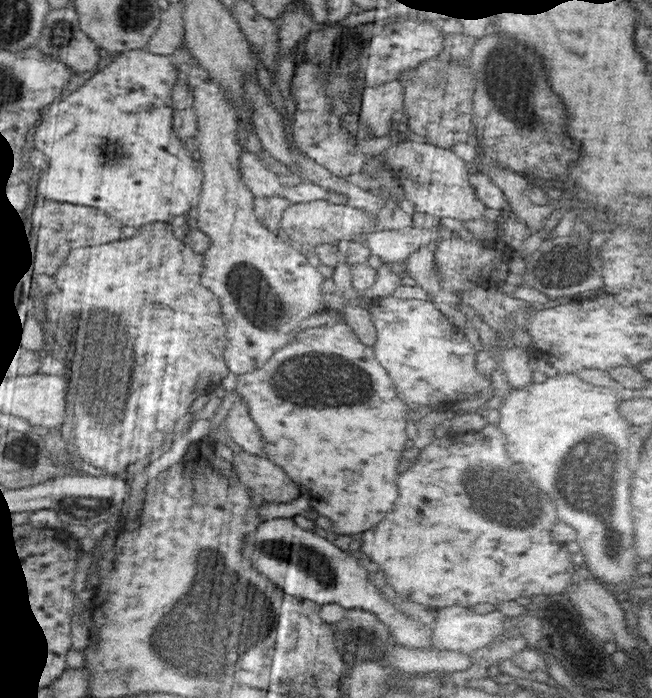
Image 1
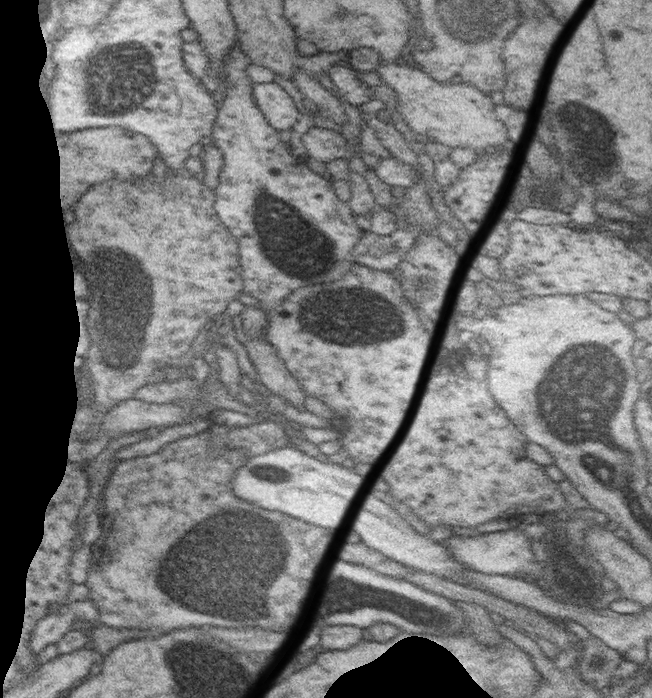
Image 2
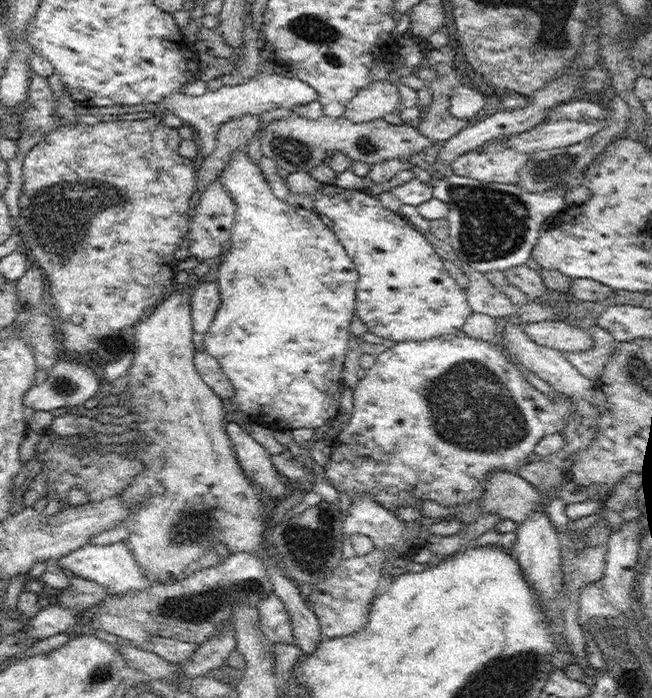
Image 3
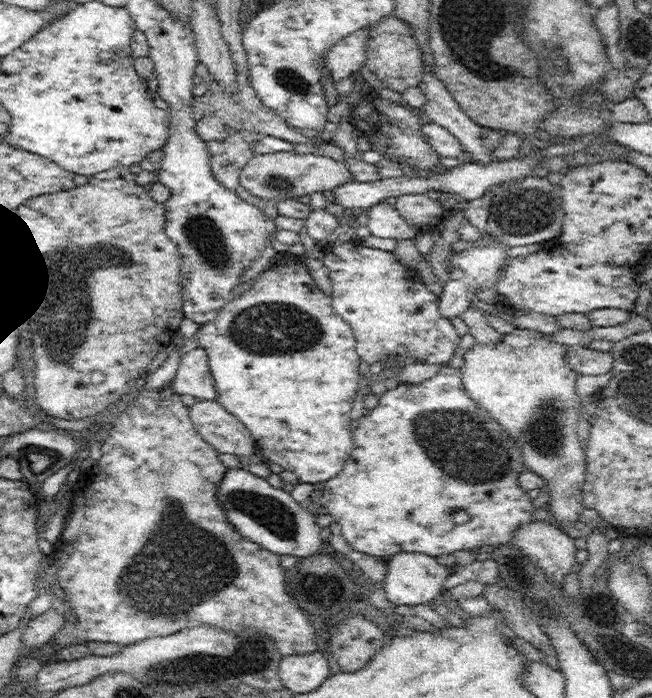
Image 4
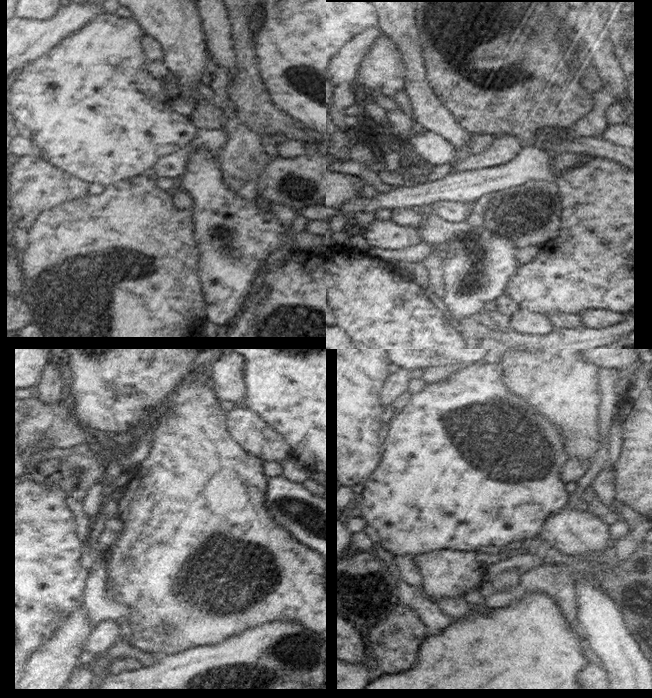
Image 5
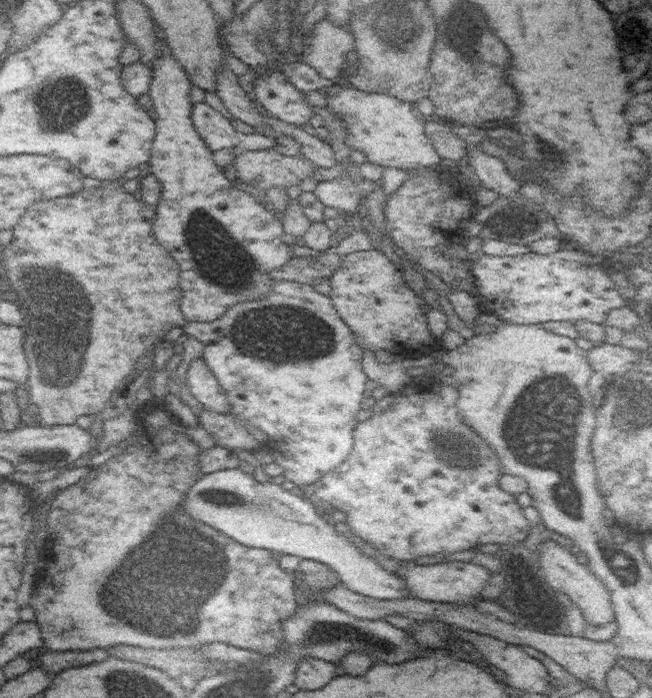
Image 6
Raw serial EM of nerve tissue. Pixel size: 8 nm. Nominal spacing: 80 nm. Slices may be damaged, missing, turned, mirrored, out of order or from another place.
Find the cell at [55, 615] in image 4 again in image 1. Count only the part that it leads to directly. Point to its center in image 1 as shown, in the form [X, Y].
[74, 684]

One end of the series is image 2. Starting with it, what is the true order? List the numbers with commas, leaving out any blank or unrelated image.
2, 6, 1, 4, 5, 3

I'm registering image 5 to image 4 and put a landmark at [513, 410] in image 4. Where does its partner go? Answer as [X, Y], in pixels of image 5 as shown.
[544, 404]

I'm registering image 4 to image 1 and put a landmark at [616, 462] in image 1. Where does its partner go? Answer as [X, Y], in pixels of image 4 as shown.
[573, 412]

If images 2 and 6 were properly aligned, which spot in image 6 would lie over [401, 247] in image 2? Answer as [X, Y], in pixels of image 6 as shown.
[332, 265]

